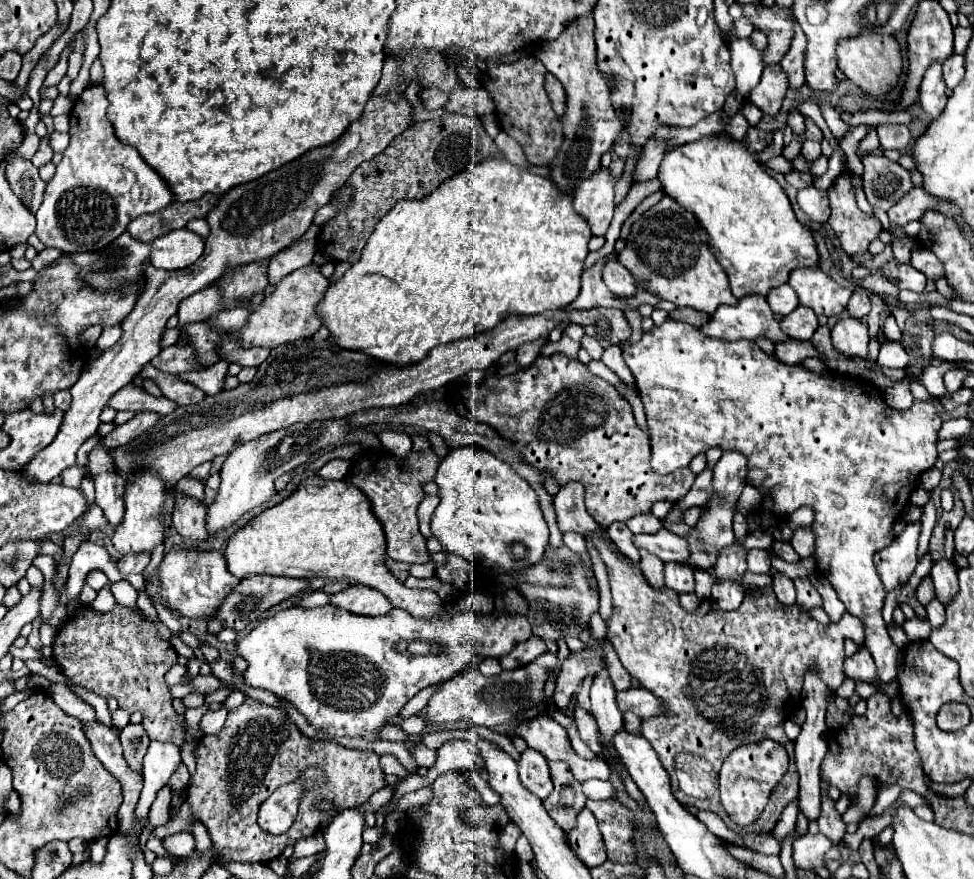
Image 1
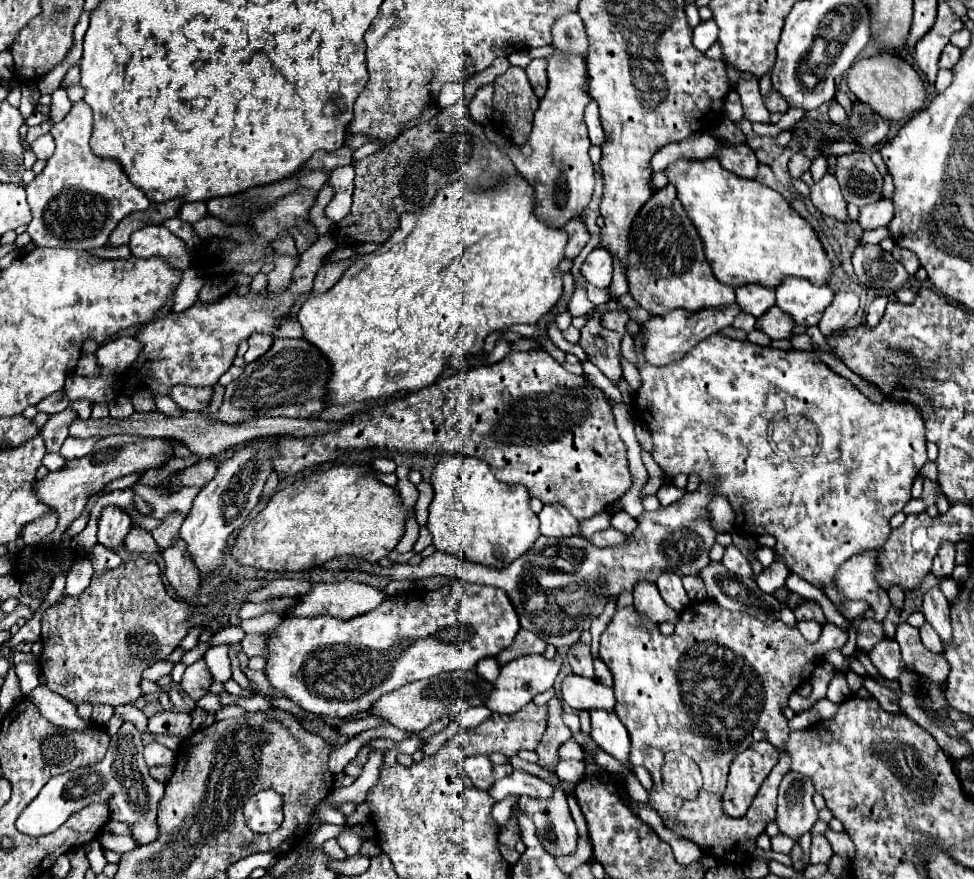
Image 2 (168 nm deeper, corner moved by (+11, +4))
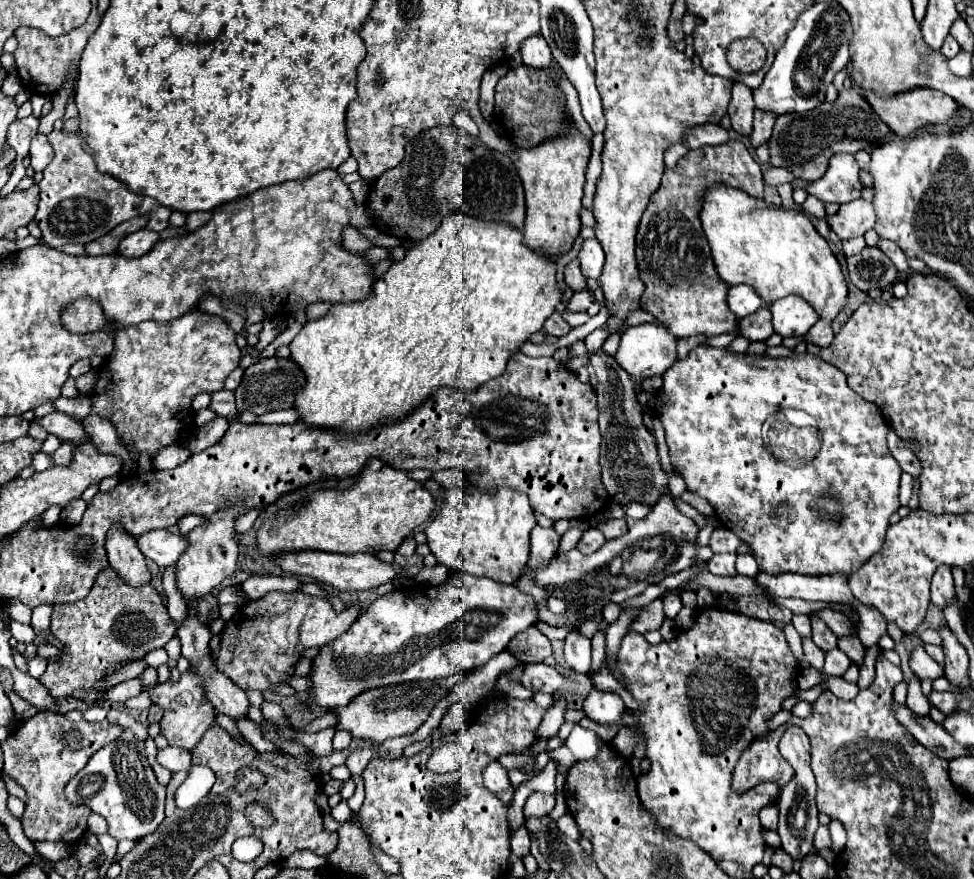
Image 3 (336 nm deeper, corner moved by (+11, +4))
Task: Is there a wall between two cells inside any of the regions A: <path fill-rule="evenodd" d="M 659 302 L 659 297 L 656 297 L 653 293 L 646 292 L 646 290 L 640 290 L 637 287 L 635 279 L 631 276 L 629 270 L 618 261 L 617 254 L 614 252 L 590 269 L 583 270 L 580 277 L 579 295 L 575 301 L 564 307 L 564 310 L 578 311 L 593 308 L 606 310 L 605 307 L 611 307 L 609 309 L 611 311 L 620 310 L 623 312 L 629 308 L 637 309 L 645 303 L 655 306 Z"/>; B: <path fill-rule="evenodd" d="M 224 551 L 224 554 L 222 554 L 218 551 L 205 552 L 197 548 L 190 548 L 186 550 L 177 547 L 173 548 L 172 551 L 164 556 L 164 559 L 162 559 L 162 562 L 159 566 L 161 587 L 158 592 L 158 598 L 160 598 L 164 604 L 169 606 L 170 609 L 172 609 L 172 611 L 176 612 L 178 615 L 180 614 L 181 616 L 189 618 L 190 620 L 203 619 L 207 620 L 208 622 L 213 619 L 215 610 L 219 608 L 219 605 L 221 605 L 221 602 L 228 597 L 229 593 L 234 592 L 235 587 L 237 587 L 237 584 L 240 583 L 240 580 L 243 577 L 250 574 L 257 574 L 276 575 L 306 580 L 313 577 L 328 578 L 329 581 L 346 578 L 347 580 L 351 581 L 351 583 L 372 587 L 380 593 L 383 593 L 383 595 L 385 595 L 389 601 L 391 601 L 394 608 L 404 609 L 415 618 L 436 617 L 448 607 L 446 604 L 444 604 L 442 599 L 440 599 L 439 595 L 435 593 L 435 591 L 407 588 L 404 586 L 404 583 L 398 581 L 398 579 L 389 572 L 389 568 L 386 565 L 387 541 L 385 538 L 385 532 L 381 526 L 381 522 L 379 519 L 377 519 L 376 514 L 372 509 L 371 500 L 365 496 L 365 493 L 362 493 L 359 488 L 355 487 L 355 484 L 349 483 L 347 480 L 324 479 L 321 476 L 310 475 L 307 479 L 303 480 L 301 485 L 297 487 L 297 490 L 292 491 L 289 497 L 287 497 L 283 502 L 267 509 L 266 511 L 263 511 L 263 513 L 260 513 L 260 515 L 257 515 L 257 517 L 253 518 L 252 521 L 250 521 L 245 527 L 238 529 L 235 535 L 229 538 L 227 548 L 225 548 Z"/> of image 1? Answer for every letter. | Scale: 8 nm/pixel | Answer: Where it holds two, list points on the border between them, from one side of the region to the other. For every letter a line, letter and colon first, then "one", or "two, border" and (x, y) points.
A: two, border (616, 259), (610, 258), (601, 267), (604, 285), (612, 294), (624, 297), (639, 289)
B: two, border (224, 554), (227, 568), (239, 580)

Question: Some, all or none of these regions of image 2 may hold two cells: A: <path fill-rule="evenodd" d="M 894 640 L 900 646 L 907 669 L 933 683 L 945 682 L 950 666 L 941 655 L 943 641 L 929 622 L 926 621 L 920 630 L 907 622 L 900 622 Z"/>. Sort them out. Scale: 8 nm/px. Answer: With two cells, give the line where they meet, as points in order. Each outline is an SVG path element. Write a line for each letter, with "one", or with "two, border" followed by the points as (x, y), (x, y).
A: two, border (919, 630), (921, 642), (929, 650), (940, 653)

